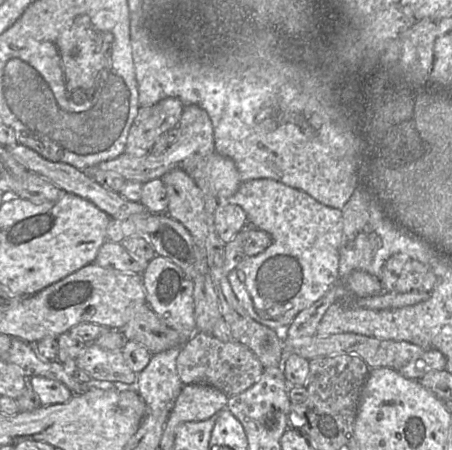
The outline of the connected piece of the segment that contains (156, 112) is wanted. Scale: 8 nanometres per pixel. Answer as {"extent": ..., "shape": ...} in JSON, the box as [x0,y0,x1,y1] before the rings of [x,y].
{"extent":[124,98,184,155],"shape":[[[166,98],[151,107],[140,108],[124,153],[139,155],[149,152],[160,136],[178,125],[183,110],[184,105],[178,98]]]}

